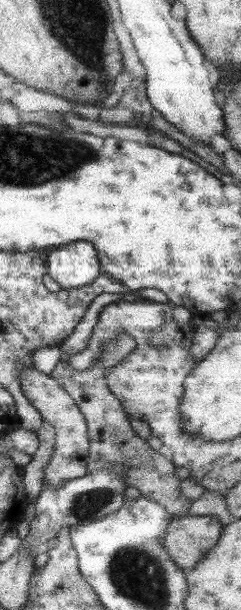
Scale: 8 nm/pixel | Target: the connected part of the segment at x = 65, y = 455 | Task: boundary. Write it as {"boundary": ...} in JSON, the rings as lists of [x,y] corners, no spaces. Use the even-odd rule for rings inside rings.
{"boundary":[[[29,366],[21,374],[21,385],[23,385],[23,391],[27,394],[27,398],[42,414],[44,422],[56,429],[55,454],[46,468],[44,486],[51,486],[51,488],[59,490],[63,484],[67,484],[75,478],[81,478],[89,472],[91,439],[86,417],[75,400],[65,391],[65,388],[62,388],[61,384],[49,374]]]}

